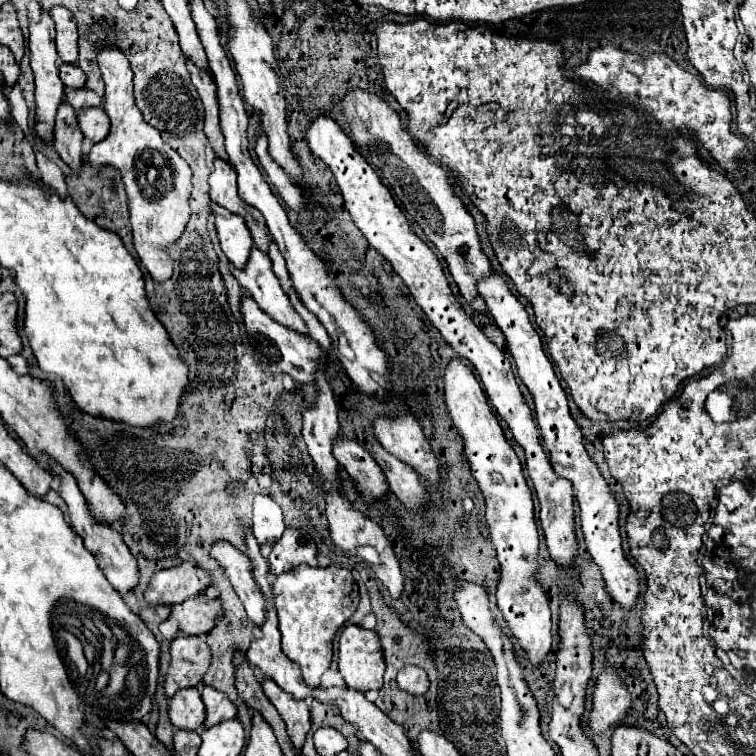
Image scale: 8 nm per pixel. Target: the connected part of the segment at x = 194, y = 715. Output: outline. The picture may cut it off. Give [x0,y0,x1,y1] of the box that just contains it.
[168,688,204,730]

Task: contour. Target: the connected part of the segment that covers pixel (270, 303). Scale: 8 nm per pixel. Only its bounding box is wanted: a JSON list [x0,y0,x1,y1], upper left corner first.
[230,246,306,334]

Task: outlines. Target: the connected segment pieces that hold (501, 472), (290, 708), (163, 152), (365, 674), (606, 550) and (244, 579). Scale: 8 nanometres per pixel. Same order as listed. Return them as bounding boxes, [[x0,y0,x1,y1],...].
[[444,358,552,670],[262,680,310,750],[88,46,190,284],[338,626,384,690],[476,270,640,612],[210,540,266,626]]

